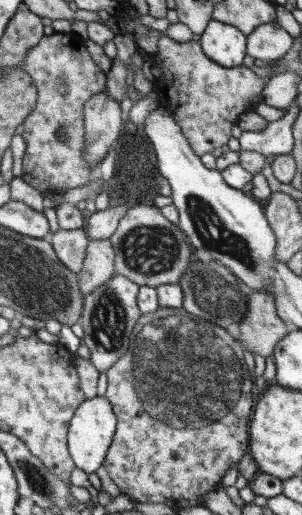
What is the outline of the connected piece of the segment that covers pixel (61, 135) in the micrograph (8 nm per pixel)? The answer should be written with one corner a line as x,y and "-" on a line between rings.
53,33
29,49
23,72
36,84
38,96
34,110
23,122
26,151
22,158
22,175
27,184
42,194
54,190
82,188
99,173
82,159
85,142
84,106
93,95
105,92
106,75
93,62
85,48
86,36

